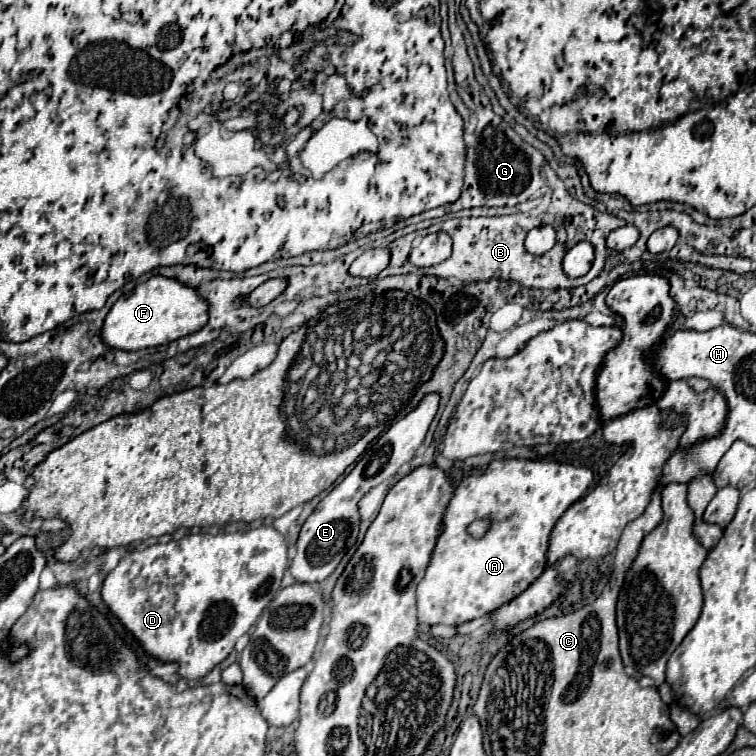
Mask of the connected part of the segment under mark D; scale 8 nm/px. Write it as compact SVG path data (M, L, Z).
M260 525L248 533L192 533L178 541L154 543L142 551L128 553L106 577L102 601L148 655L166 663L176 663L180 679L198 681L228 657L236 641L254 625L262 609L268 605L268 599L274 599L280 591L286 561L288 553L284 535L270 525Z

